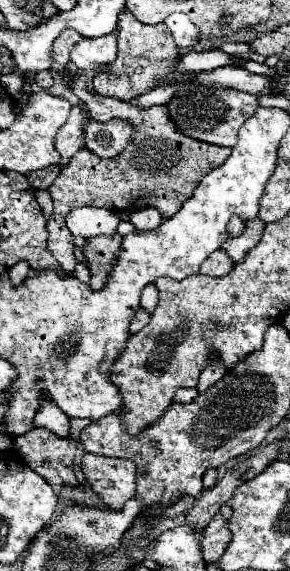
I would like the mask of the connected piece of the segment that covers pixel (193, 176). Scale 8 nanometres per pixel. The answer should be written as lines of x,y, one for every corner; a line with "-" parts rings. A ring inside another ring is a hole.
78,72
70,76
70,88
80,100
84,100
92,119
100,122
113,118
127,120
132,124
134,132
130,144
126,146
124,154
120,154
120,158
96,158
96,154
86,148
76,152
70,158
68,166
54,180
54,184
48,188
54,202
54,214
48,218
48,250
54,254
64,272
72,272
78,262
74,258
74,236
64,222
64,216
74,206
102,206
112,212
134,212
146,206
156,206
166,218
176,214
182,202
192,196
198,182
214,168
222,166
224,160
230,156
230,148
184,138
184,134
180,134
176,126
168,122
168,110
164,106
140,108
128,102
120,102
116,98
94,96
86,88
80,88

